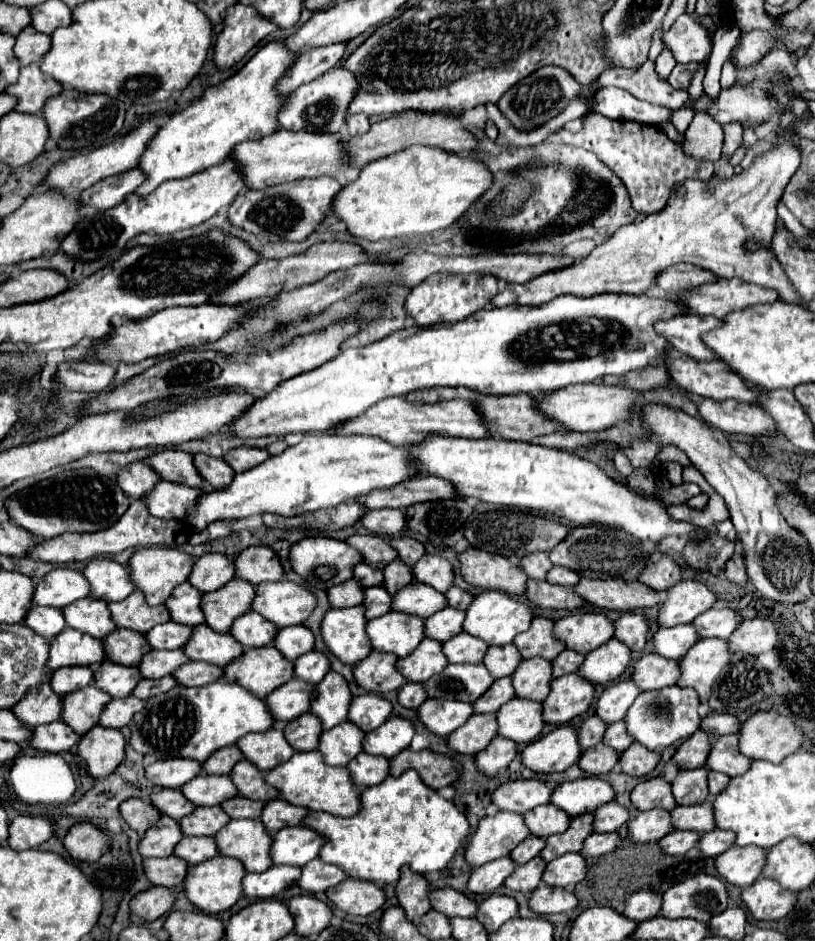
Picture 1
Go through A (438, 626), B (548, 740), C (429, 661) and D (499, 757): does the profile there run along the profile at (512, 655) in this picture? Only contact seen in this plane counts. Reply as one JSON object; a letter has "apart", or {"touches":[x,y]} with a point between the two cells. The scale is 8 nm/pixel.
{"A":"apart","B":"apart","C":"apart","D":"apart"}

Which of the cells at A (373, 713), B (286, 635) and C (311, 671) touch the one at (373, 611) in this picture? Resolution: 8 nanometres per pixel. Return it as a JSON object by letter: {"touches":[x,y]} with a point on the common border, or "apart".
{"A":"apart","B":"apart","C":"apart"}

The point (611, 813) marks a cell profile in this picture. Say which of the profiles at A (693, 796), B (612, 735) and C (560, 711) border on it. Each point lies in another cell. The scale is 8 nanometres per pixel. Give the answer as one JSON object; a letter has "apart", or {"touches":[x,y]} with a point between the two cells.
{"A":"apart","B":"apart","C":"apart"}

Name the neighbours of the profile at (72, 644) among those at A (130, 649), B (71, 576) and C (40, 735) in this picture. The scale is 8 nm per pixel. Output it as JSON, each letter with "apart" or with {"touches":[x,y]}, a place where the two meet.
{"A":{"touches":[103,649]},"B":"apart","C":"apart"}

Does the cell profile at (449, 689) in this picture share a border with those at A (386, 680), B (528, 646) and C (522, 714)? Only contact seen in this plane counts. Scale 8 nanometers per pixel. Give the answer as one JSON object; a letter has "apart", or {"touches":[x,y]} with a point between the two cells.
{"A":"apart","B":"apart","C":"apart"}

